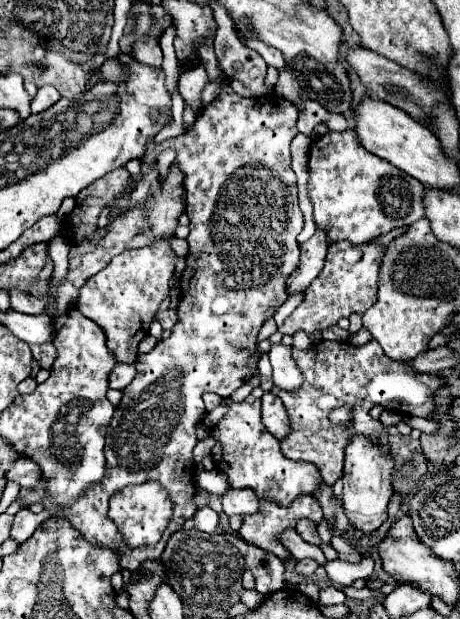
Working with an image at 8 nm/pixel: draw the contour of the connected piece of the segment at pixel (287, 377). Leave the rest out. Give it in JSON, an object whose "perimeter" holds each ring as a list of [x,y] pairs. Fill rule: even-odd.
{"perimeter":[[[274,344],[268,352],[270,356],[270,364],[274,368],[272,374],[272,382],[278,390],[286,390],[286,392],[298,392],[302,380],[302,372],[296,366],[292,354],[290,354],[290,346],[282,346],[282,344]]]}

